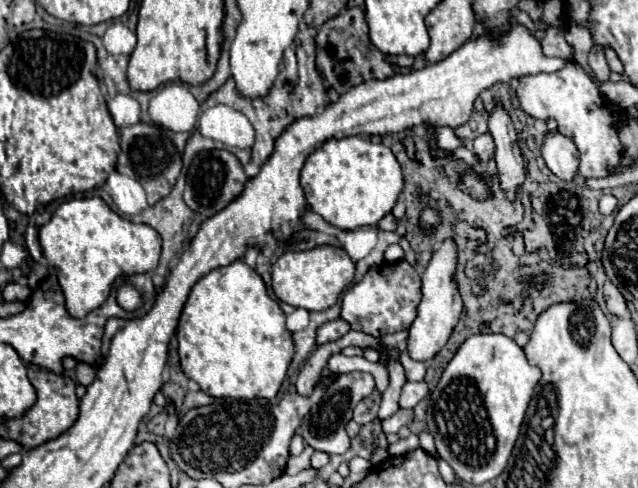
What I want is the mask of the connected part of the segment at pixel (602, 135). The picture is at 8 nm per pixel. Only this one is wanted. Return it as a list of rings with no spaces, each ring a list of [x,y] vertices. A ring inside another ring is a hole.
[[[568,62],[562,70],[552,74],[522,76],[518,84],[518,100],[524,112],[534,118],[554,118],[558,122],[558,132],[572,138],[580,152],[578,174],[584,178],[606,178],[608,164],[620,164],[622,144],[618,140],[618,128],[622,124],[622,114],[608,104],[592,78],[576,62]]]

